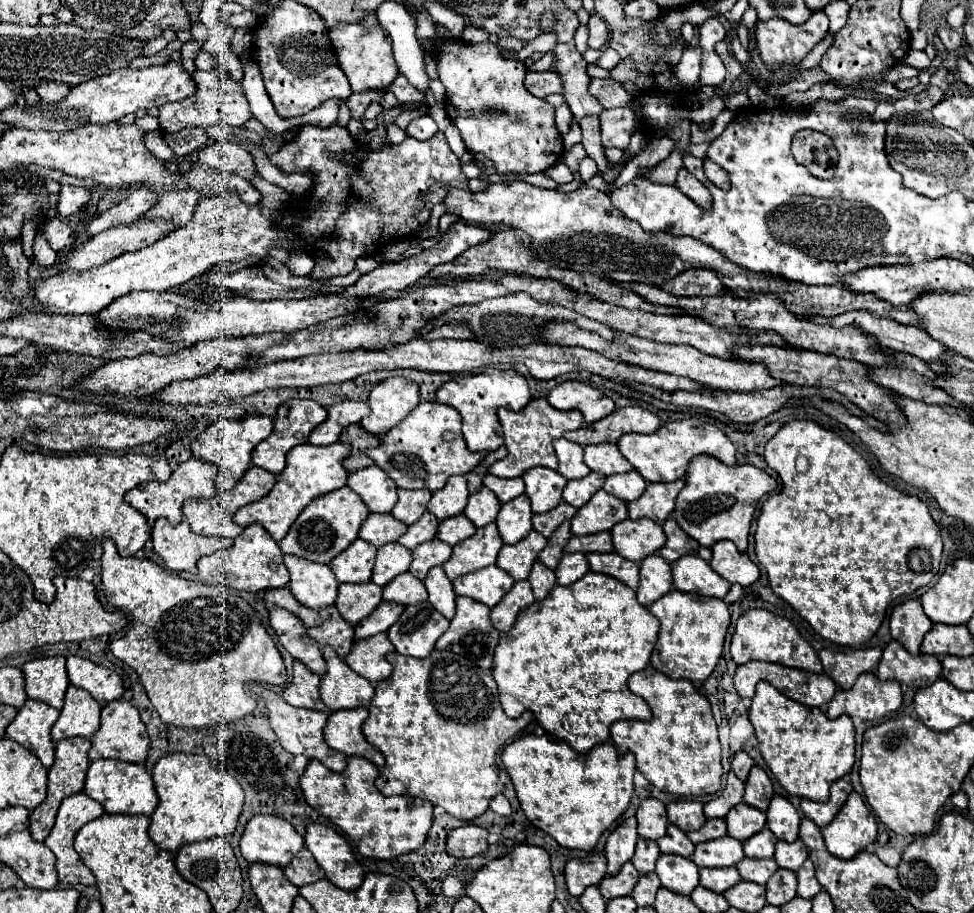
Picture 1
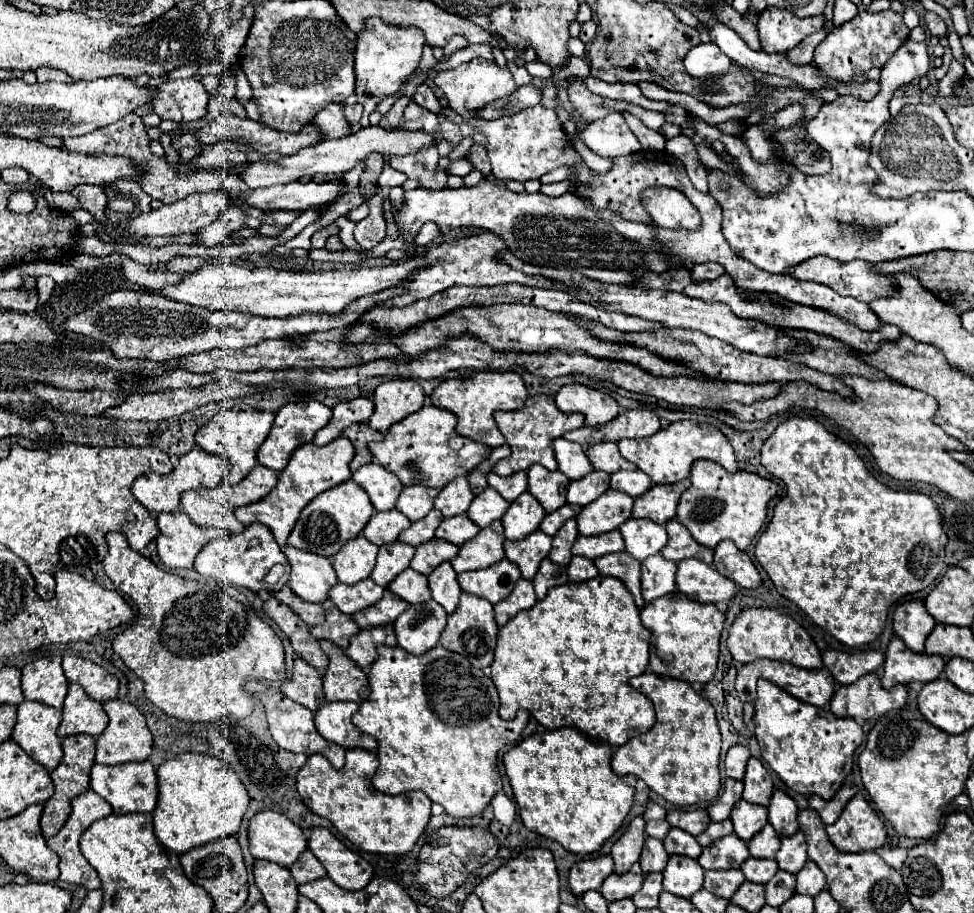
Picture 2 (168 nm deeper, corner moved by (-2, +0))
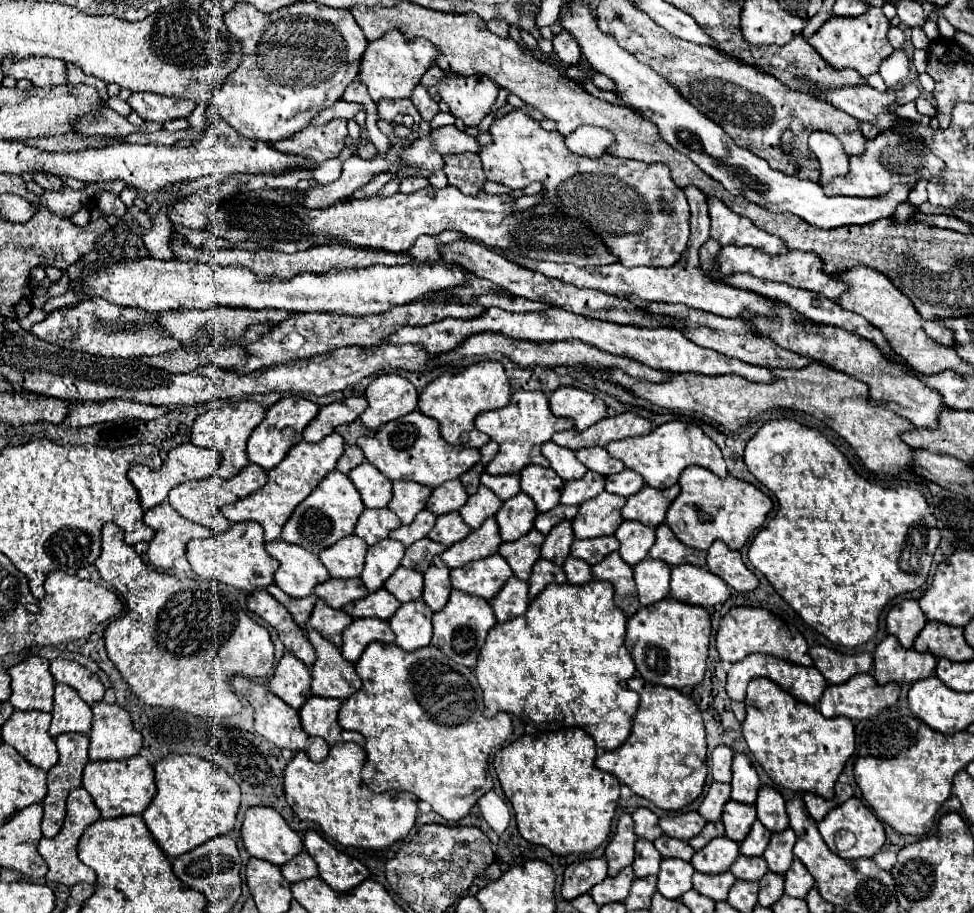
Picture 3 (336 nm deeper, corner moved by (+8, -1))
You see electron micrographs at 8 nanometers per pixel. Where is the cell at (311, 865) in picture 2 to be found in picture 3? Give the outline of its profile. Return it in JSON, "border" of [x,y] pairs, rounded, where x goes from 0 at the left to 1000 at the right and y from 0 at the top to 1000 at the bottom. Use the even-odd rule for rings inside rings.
{"border":[[[308,933],[306,938],[302,938],[302,942],[298,942],[290,949],[290,959],[302,968],[302,966],[314,964],[314,962],[326,959],[326,949],[316,933]]]}

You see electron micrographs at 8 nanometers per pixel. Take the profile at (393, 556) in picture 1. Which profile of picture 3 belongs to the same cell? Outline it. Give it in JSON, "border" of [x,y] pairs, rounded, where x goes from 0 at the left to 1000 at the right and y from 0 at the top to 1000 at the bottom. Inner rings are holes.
{"border":[[[390,591],[388,596],[380,598],[376,605],[376,618],[372,627],[372,637],[378,644],[378,648],[386,648],[394,642],[394,637],[405,629],[405,624],[411,620],[411,613],[415,609],[415,598],[409,591]]]}

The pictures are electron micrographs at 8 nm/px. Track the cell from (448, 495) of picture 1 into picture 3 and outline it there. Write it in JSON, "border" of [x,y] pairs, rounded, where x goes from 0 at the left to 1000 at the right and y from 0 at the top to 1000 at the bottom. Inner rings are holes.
{"border":[[[464,526],[464,528],[458,528],[458,530],[444,537],[437,556],[441,561],[446,561],[448,565],[452,565],[452,563],[472,559],[478,552],[478,548],[480,548],[480,541],[474,535],[472,526]]]}

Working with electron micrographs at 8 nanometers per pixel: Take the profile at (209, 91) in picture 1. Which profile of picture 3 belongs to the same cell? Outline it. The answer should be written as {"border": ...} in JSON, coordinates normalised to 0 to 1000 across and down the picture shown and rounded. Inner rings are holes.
{"border":[[[140,101],[131,107],[131,114],[148,131],[158,131],[158,134],[193,129],[197,125],[197,120],[201,118],[199,112],[162,105],[162,103],[156,103],[156,101]]]}

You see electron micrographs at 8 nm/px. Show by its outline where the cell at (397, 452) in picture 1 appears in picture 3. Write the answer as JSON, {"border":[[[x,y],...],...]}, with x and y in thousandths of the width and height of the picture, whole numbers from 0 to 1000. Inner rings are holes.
{"border":[[[425,449],[409,460],[396,462],[390,467],[386,478],[368,482],[376,504],[386,510],[400,526],[423,526],[441,535],[448,535],[460,526],[474,521],[493,504],[493,493],[478,488],[460,488],[450,473],[450,462],[441,460],[441,456],[433,456],[433,451]]]}

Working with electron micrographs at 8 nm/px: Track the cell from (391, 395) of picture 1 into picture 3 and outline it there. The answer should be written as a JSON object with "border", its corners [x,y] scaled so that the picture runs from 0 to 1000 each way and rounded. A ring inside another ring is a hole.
{"border":[[[411,410],[388,412],[378,421],[374,434],[378,438],[378,447],[372,451],[370,462],[382,471],[425,451],[429,442],[429,427]]]}

